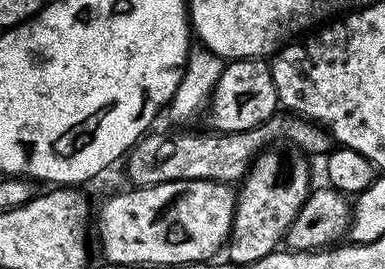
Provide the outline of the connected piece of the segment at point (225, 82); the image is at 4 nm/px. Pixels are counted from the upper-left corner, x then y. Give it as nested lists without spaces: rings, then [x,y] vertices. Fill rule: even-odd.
[[[266,59],[232,60],[224,67],[221,78],[211,95],[210,127],[216,132],[244,132],[263,124],[276,115],[279,95],[273,86],[271,66]]]

